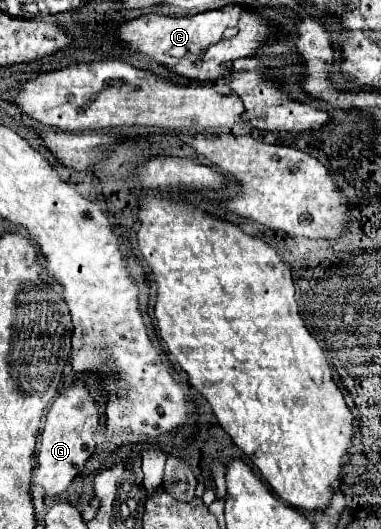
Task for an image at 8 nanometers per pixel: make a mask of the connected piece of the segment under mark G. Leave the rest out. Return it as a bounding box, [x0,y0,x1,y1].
[30,383,100,497]

